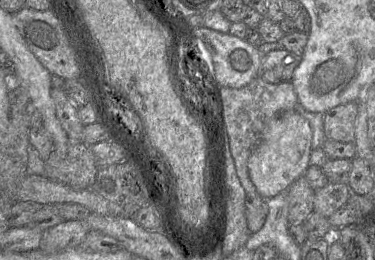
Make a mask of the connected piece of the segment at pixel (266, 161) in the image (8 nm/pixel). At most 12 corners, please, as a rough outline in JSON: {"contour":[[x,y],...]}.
{"contour":[[295,110],[273,118],[248,159],[264,199],[309,167],[313,130]]}

